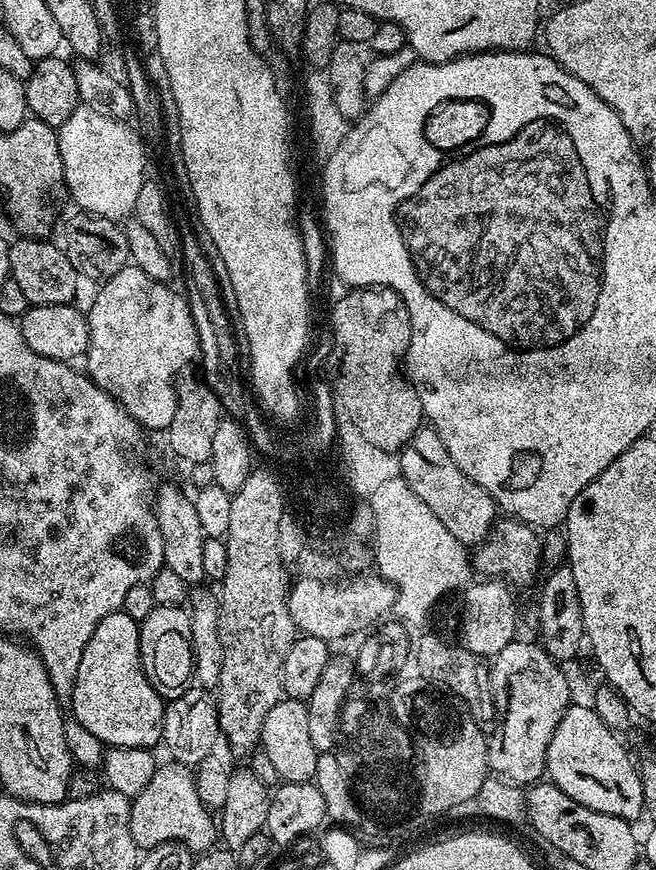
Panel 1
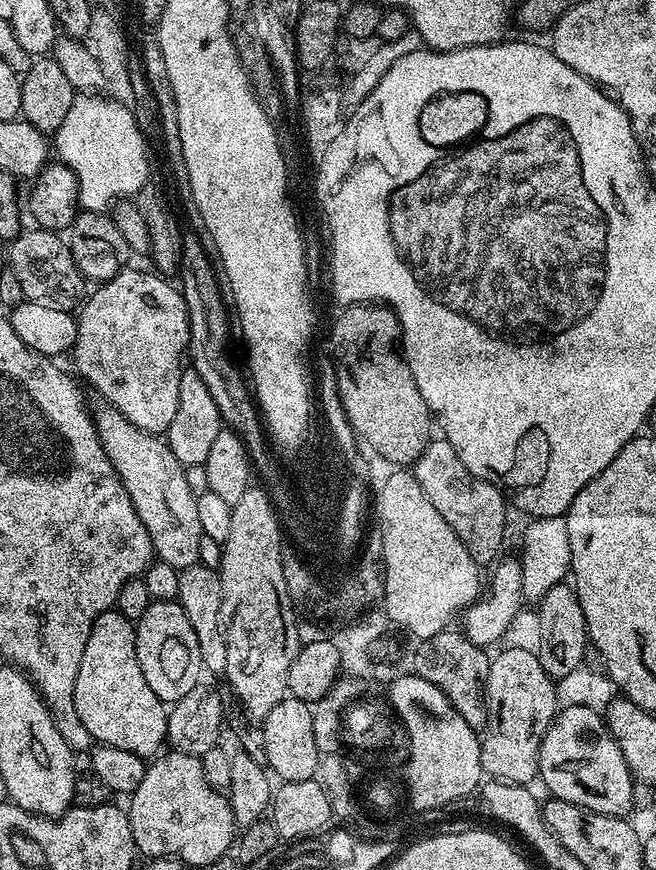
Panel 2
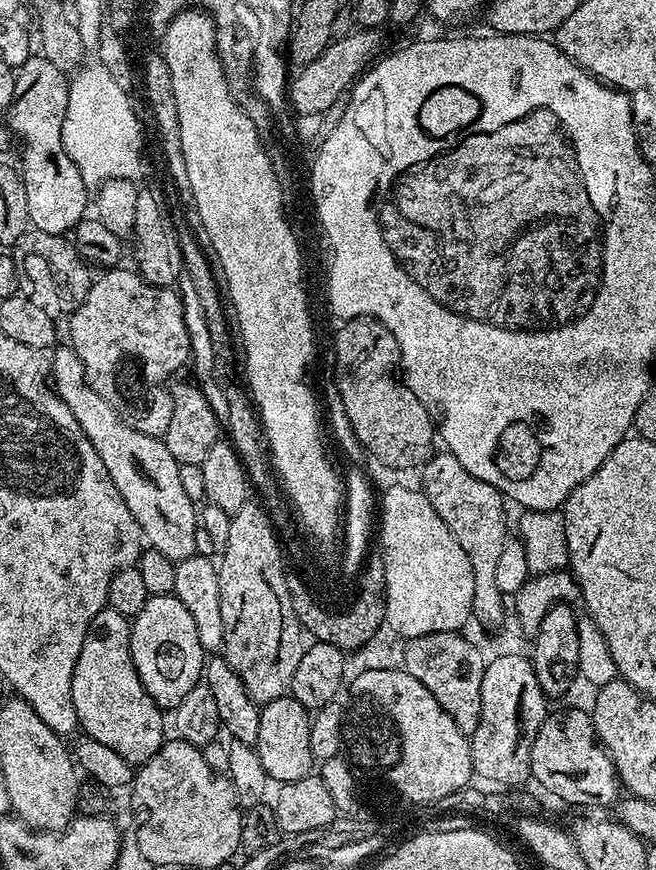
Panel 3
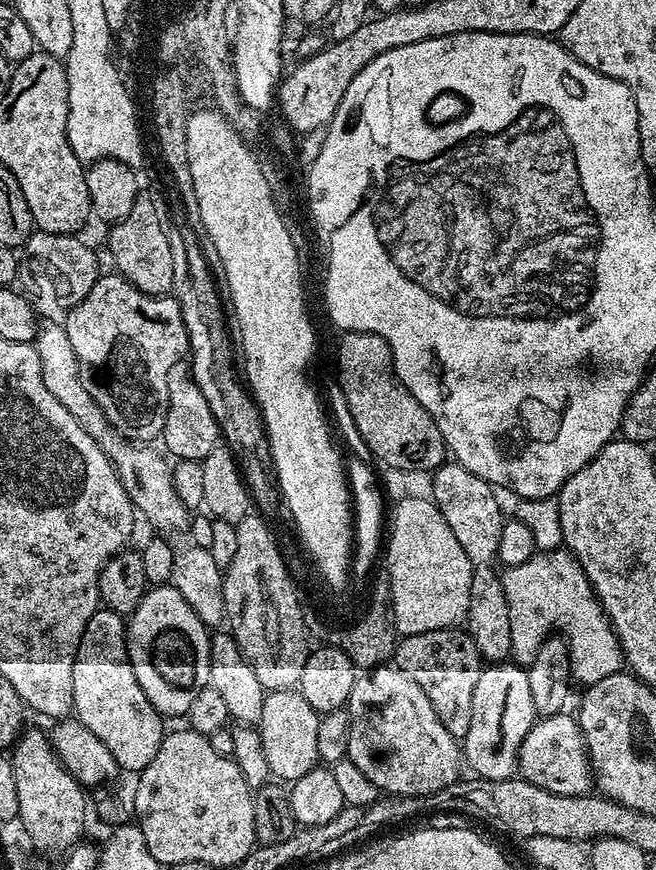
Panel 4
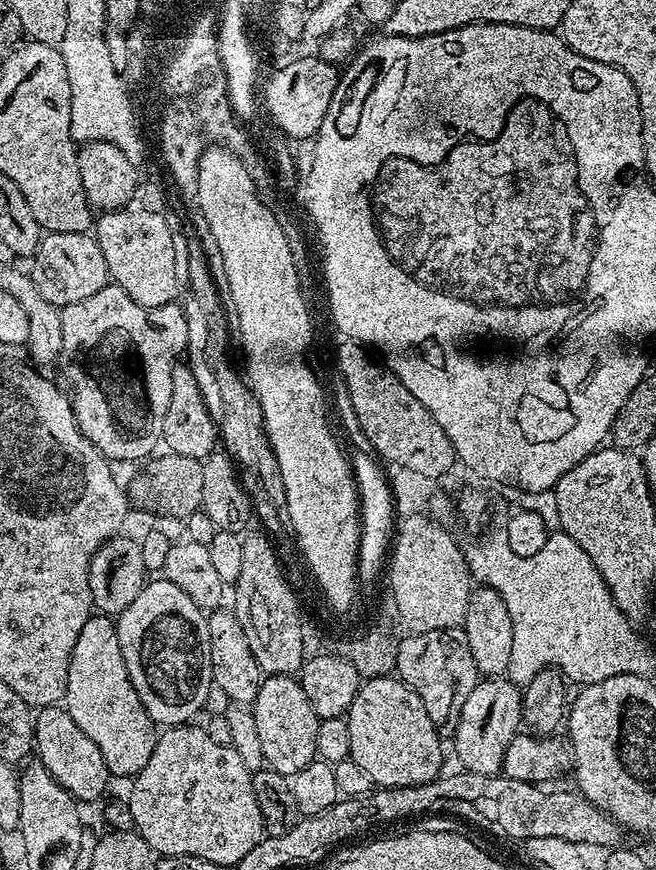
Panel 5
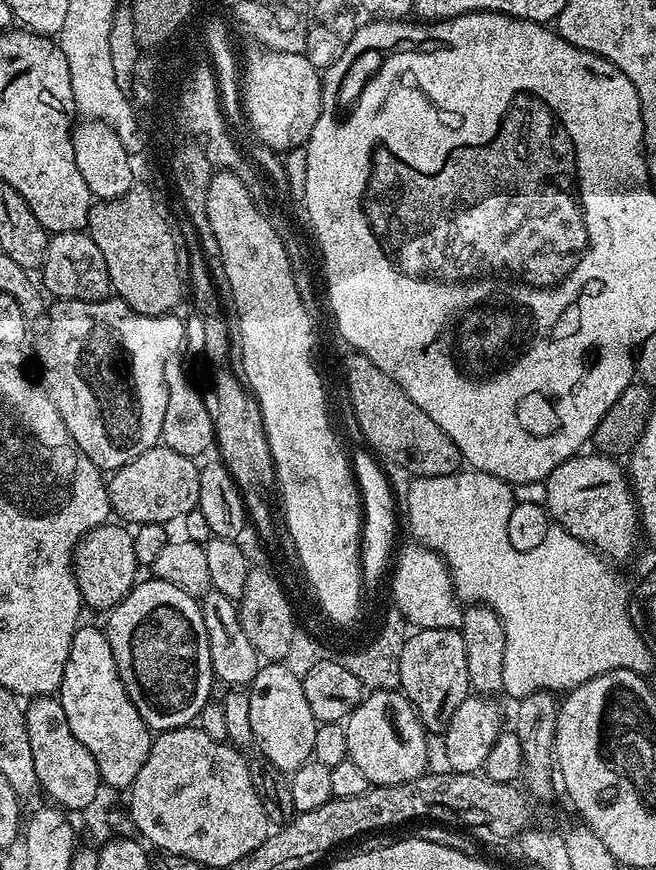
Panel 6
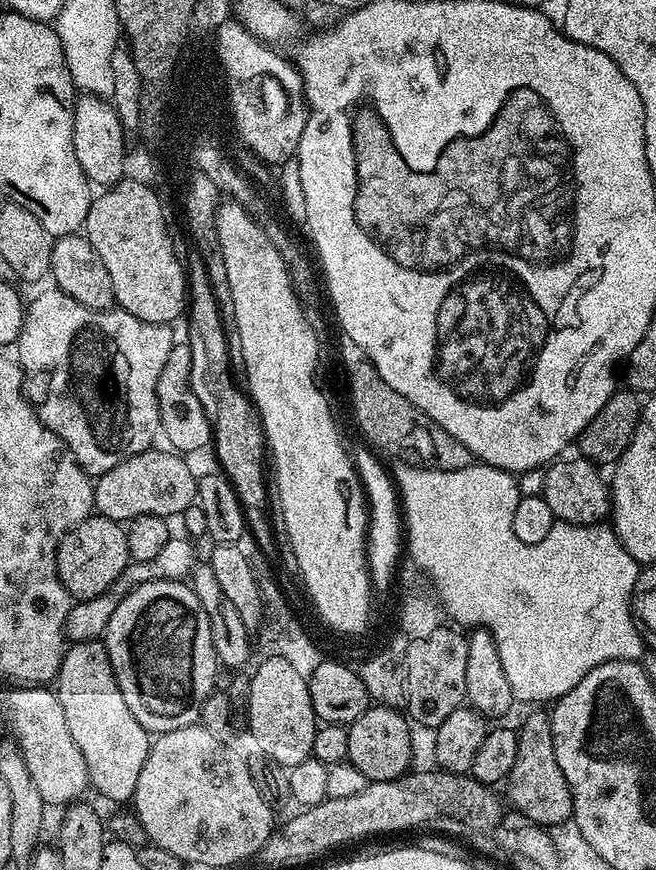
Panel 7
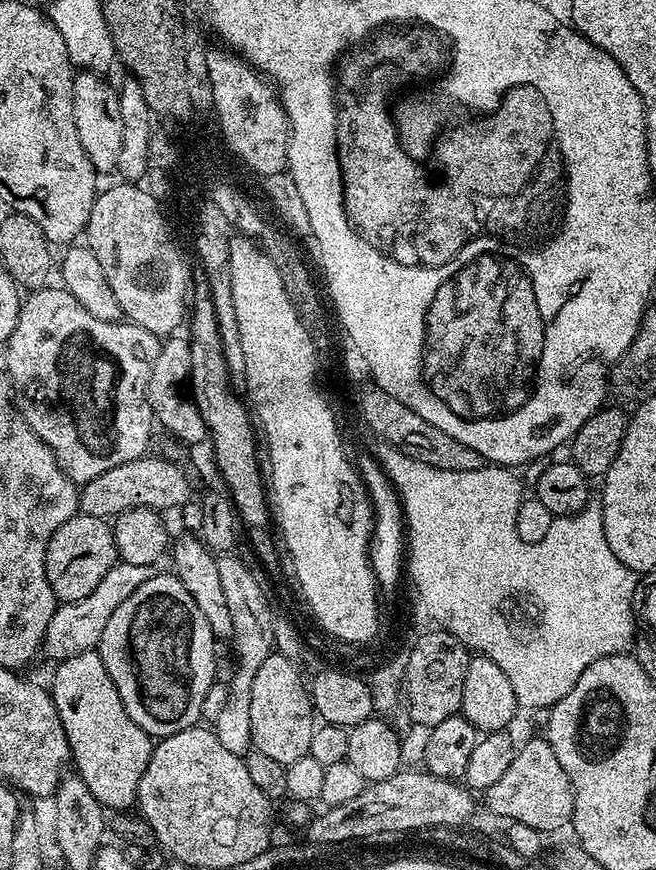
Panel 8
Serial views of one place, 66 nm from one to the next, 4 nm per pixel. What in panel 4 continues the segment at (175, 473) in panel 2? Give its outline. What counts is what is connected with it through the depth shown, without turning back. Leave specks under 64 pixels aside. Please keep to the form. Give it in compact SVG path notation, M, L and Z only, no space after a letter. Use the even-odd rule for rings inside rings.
M50 320L44 321L37 327L34 341L36 353L39 356L39 365L42 367L42 380L50 394L56 397L62 406L74 415L75 420L96 442L100 449L107 454L107 458L113 464L121 487L126 493L129 503L144 514L145 518L164 534L168 532L185 531L188 526L190 510L180 500L171 463L157 451L155 447L133 446L130 442L122 440L122 436L116 428L109 425L108 419L102 414L101 408L94 402L89 394L87 381L80 370L77 356L66 334L63 325Z

